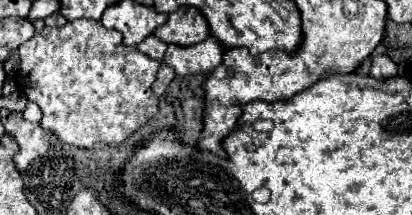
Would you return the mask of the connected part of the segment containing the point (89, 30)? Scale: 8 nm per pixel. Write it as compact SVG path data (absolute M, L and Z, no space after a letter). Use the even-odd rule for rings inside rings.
M76 19L64 27L45 26L18 51L18 89L40 105L44 113L40 125L74 147L92 147L96 143L118 147L158 113L158 97L150 85L156 79L160 61L126 47L122 35L106 29L100 21Z

